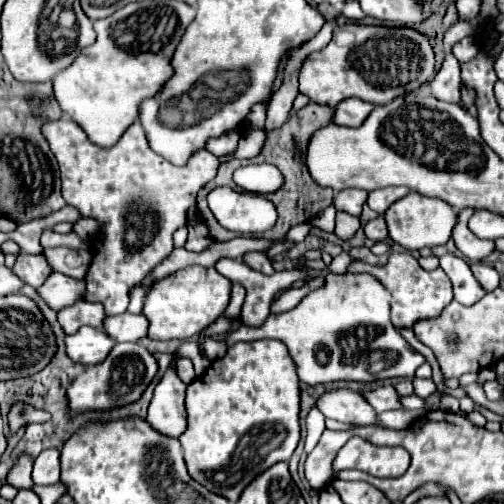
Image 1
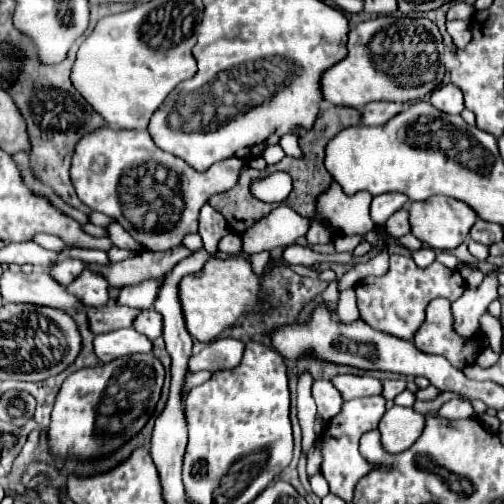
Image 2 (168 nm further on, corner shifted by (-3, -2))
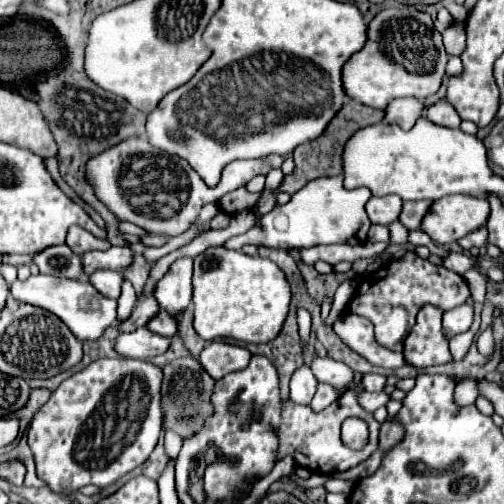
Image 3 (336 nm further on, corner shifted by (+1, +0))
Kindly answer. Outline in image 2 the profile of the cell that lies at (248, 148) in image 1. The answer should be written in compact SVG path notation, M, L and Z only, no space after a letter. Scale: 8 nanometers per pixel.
M267 146L263 150L263 158L267 164L277 164L279 160L283 160L283 156L285 156L285 152L281 150L281 146Z

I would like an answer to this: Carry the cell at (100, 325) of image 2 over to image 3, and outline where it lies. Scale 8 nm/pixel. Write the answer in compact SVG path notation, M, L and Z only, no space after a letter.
M139 294L131 316L119 324L119 330L121 330L121 332L133 332L133 330L137 330L139 326L145 326L157 312L159 312L157 300L153 300L153 296Z

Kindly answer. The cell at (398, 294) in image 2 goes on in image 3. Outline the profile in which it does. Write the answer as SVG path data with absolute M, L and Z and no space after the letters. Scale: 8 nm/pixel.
M409 250L405 256L393 258L377 272L365 276L349 302L349 310L373 322L375 338L381 346L401 352L405 336L411 332L415 324L415 316L423 304L429 302L441 306L443 310L449 310L467 302L469 296L471 292L463 276L443 266L433 266L429 260L423 260Z

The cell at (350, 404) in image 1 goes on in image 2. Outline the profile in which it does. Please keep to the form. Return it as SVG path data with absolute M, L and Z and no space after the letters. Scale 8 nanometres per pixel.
M315 380L311 394L313 394L315 404L317 404L317 414L325 422L329 422L333 416L339 414L343 400L341 400L341 394L333 388L333 384L329 380Z

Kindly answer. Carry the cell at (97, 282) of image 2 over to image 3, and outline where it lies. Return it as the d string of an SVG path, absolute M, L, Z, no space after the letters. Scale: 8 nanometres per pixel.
M93 272L89 276L89 282L107 298L119 298L121 292L121 272Z

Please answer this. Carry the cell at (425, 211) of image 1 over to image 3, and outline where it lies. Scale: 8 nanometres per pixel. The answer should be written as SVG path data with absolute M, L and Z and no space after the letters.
M443 196L433 200L423 216L421 230L429 234L435 244L451 244L483 226L489 216L489 202L485 198Z

